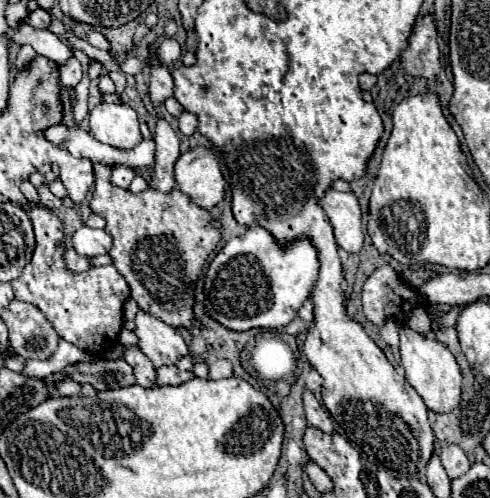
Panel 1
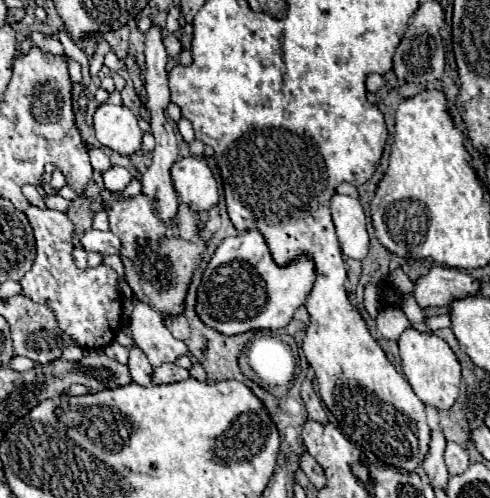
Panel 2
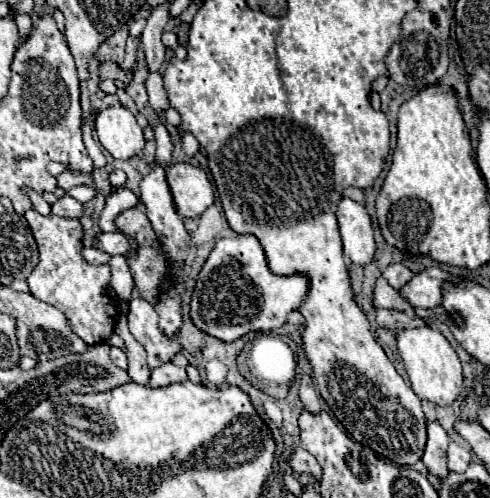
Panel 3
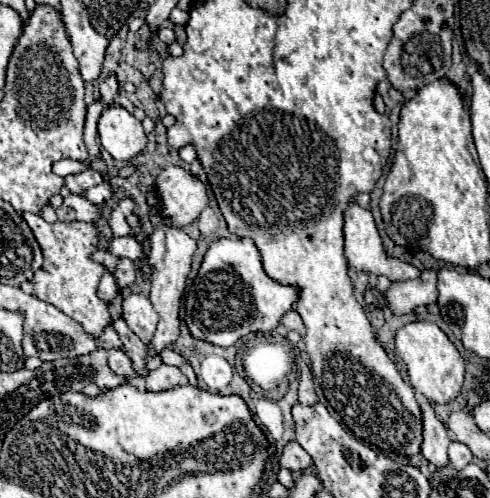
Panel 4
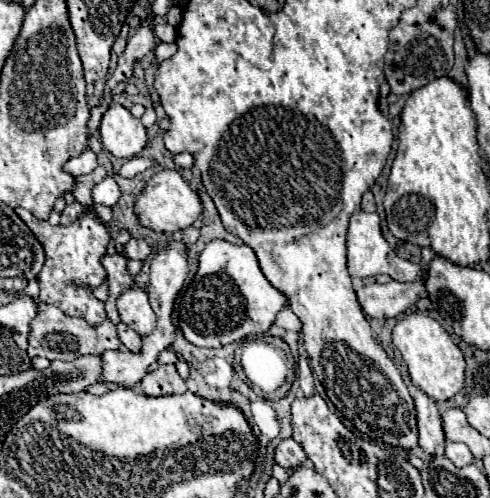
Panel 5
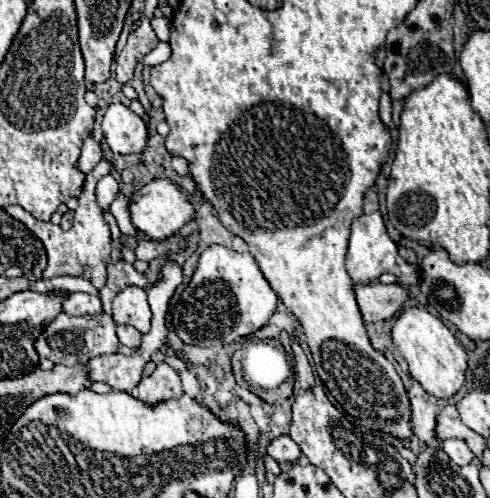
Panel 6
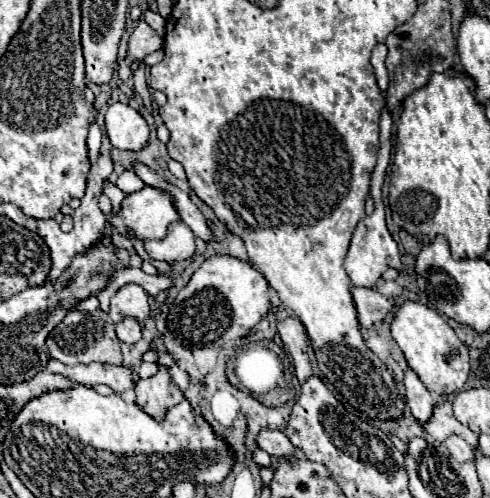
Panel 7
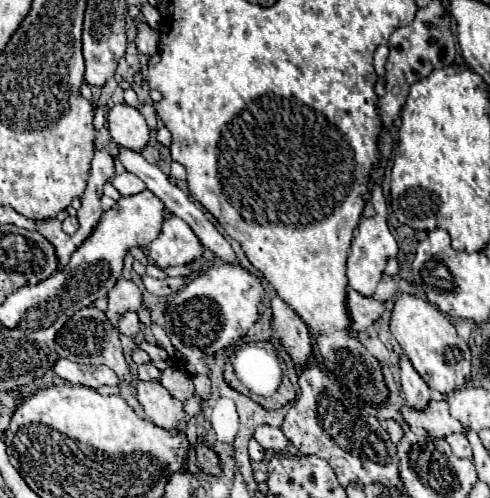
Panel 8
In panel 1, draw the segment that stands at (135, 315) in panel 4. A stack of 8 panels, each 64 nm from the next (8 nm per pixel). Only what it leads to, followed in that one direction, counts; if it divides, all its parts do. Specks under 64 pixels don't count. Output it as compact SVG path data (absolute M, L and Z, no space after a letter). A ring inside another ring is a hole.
M138 310L134 334L138 336L138 348L150 358L154 368L166 364L178 364L182 356L188 354L188 346L184 338L180 338L172 326L164 324L160 318L152 316L146 310Z

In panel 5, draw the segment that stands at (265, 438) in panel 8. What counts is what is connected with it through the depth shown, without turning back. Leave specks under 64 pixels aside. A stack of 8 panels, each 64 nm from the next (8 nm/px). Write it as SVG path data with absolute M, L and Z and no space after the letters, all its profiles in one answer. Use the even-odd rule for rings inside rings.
M286 438L286 440L280 440L280 444L276 446L274 460L284 468L298 468L306 460L306 454L298 442L294 442L292 438Z

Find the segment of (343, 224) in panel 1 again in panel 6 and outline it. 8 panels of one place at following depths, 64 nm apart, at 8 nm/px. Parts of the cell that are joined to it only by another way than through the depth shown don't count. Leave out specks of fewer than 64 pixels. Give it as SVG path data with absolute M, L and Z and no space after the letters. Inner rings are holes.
M380 212L362 214L360 218L354 220L352 234L350 234L350 246L348 246L348 254L346 254L346 270L354 284L370 284L380 274L386 272L394 274L397 282L409 285L418 284L418 266L412 266L398 254L396 244L392 242L392 238L386 232Z

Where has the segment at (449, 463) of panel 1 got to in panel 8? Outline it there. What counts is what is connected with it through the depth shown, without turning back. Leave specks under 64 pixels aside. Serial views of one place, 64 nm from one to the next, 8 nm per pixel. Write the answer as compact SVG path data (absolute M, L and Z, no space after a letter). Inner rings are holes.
M450 434L450 436L446 436L446 442L450 444L452 452L458 458L472 458L472 448L470 448L470 442L464 434Z

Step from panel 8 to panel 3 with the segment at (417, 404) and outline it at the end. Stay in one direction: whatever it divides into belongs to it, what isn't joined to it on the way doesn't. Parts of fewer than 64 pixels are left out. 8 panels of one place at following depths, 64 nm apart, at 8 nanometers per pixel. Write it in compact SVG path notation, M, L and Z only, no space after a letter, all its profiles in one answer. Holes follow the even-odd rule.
M428 420L428 440L426 440L422 462L438 478L444 478L448 474L448 466L446 466L448 442L450 438L446 430L436 420Z

